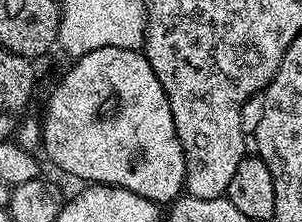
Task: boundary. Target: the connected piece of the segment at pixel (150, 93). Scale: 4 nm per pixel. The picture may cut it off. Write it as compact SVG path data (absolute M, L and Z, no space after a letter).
M97 48L88 54L78 55L75 62L63 74L63 79L51 90L51 95L47 98L47 107L41 113L41 150L51 157L51 162L59 170L64 170L67 174L72 174L75 178L84 178L87 184L102 184L104 186L119 186L129 192L139 193L147 197L149 201L158 204L171 204L184 193L187 180L187 161L183 155L183 145L175 131L173 124L173 112L169 108L169 100L153 72L153 68L147 62L146 53L138 49L126 50L125 48Z

